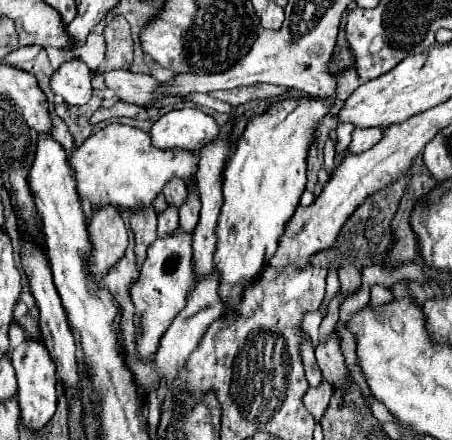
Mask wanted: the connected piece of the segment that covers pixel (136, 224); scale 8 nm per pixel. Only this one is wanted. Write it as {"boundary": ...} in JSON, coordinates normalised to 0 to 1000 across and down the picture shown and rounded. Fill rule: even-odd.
{"boundary":[[[336,468],[319,477],[301,477],[288,491],[288,514],[301,541],[301,595],[314,600],[327,559],[350,541],[345,536],[345,477]]]}

